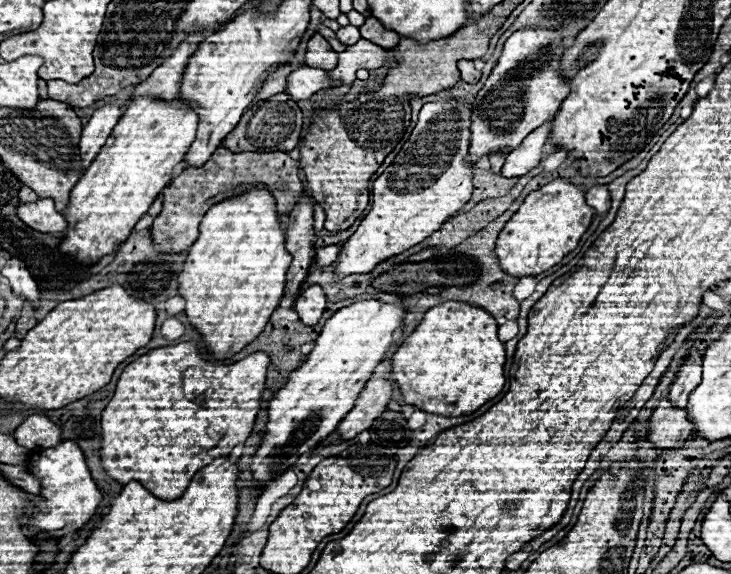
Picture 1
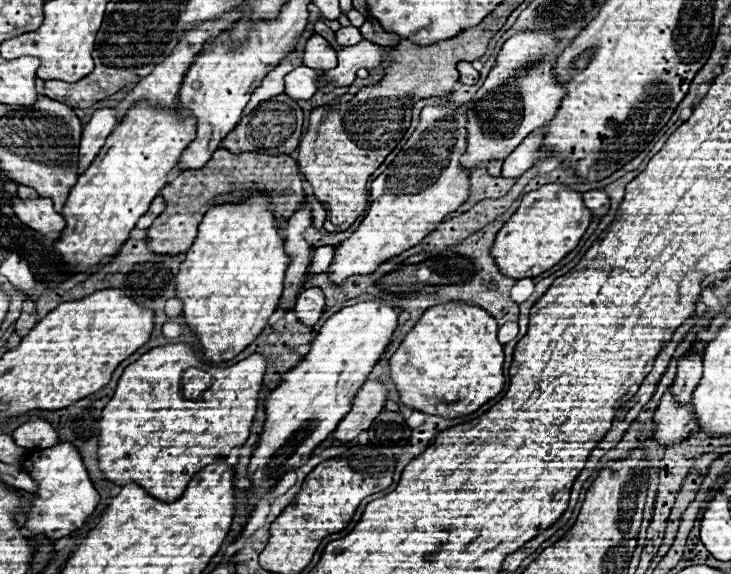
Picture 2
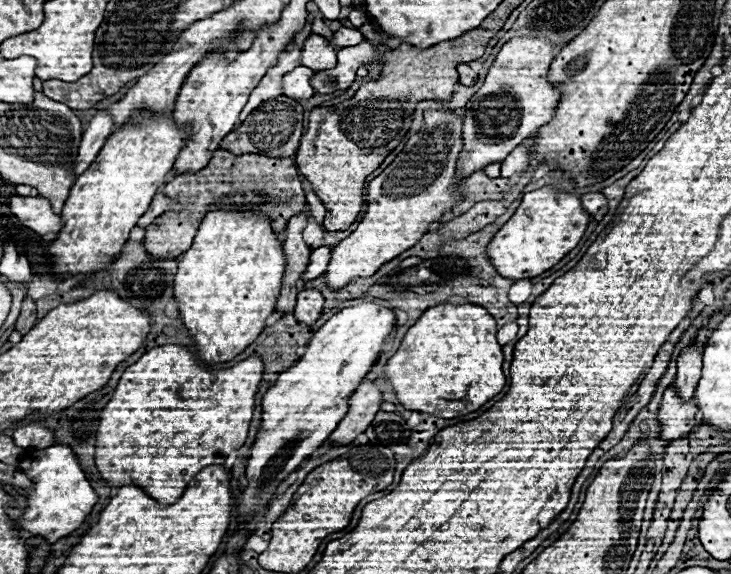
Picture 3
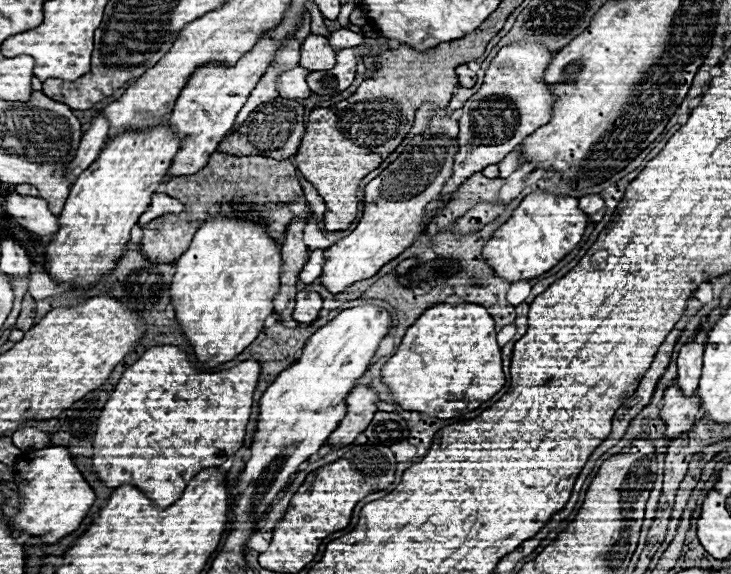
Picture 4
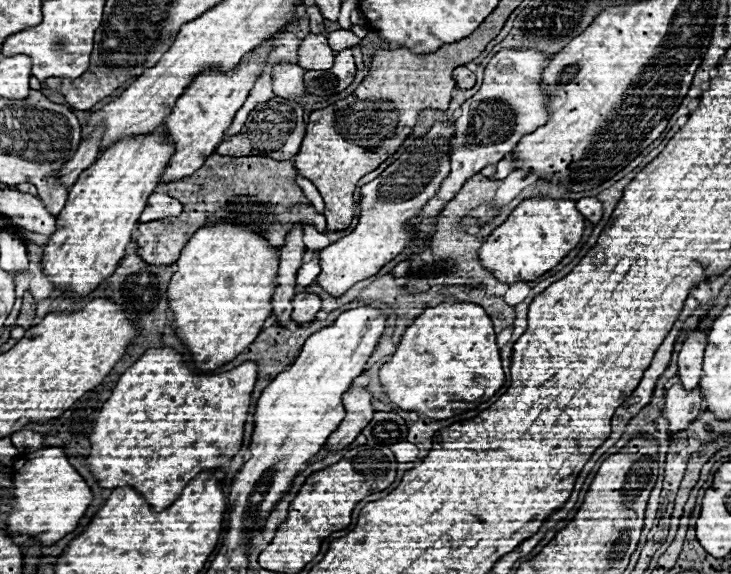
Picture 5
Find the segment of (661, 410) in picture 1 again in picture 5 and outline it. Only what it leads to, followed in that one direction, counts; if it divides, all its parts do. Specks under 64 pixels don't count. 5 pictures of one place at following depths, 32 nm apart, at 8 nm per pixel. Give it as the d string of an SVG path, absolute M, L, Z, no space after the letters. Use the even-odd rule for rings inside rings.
M676 382L672 388L666 390L664 396L666 404L662 410L662 416L668 420L668 434L674 436L688 428L700 414L702 408L702 396L700 388L694 388L692 392L686 392L680 382Z

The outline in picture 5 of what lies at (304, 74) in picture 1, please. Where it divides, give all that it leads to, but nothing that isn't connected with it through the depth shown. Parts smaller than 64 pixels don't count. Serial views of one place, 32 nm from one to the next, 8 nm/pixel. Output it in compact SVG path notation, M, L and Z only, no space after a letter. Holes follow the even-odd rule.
M274 64L274 92L280 96L296 98L296 96L306 96L304 88L304 76L306 70L300 66L290 66L290 64Z

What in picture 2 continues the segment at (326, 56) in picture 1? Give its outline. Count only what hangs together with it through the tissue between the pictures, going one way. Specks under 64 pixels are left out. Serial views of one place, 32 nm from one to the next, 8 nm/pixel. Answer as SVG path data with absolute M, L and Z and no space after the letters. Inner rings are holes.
M314 34L306 42L302 62L304 62L304 66L316 68L316 70L332 70L332 68L336 68L336 50L320 34Z

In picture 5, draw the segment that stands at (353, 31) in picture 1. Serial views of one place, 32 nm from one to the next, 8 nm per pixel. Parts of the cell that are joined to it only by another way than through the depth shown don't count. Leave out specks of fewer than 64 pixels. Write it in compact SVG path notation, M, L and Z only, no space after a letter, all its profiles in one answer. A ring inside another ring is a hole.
M336 30L336 32L330 32L328 34L328 44L334 52L340 52L340 50L346 50L346 48L352 48L356 44L360 44L362 38L358 38L354 32L350 30Z

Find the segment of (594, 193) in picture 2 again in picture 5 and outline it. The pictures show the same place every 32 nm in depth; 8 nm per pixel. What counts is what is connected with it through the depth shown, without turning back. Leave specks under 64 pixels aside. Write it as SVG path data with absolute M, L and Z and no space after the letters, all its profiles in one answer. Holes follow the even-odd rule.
M588 196L588 198L580 198L576 202L576 208L580 208L582 216L588 216L588 222L596 224L602 218L602 202L596 196Z

